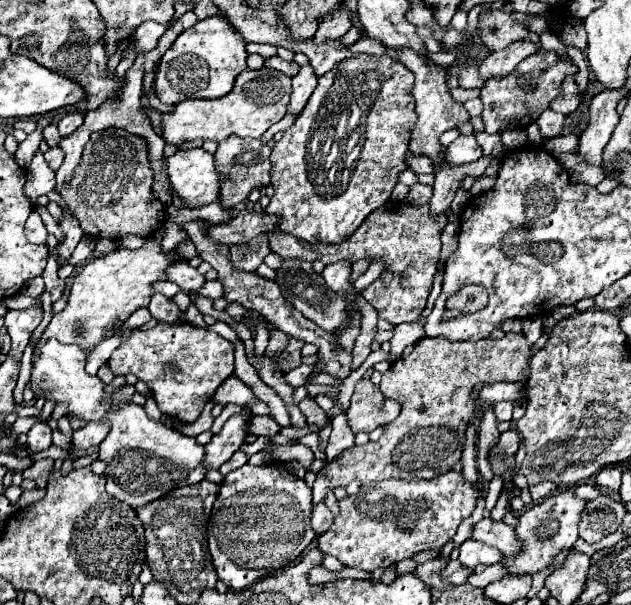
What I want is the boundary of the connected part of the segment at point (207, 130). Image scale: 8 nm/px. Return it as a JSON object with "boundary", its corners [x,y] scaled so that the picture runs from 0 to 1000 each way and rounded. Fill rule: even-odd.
{"boundary":[[[410,112],[410,116],[388,116],[376,126],[372,142],[363,155],[341,162],[341,165],[290,165],[274,175],[271,185],[255,185],[255,208],[258,208],[258,231],[271,241],[284,241],[296,231],[341,231],[350,235],[363,221],[376,221],[379,228],[414,228],[414,221],[436,202],[442,202],[452,192],[452,175],[458,169],[461,155],[461,129],[448,119],[439,119],[433,112]]]}

